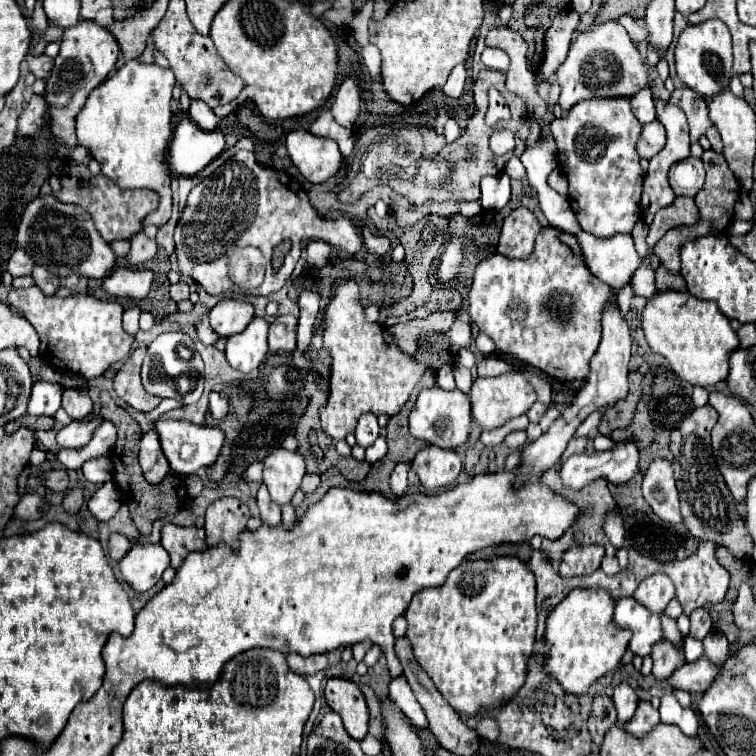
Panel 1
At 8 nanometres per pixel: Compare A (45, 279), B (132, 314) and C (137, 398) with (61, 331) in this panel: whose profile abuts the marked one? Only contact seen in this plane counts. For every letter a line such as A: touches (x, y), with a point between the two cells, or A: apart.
A: touches (43, 292)
B: touches (122, 323)
C: touches (130, 351)

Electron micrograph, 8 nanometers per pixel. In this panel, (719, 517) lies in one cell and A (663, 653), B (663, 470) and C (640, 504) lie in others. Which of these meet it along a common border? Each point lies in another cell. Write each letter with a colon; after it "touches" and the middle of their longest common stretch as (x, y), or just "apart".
A: apart
B: touches (677, 489)
C: touches (689, 531)

